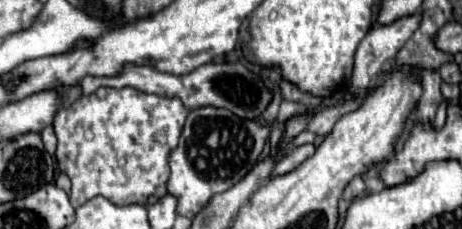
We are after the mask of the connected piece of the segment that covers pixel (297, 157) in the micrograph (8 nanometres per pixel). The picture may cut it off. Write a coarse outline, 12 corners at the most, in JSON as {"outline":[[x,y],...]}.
{"outline":[[313,144],[293,148],[277,162],[273,176],[295,170],[313,152]]}

